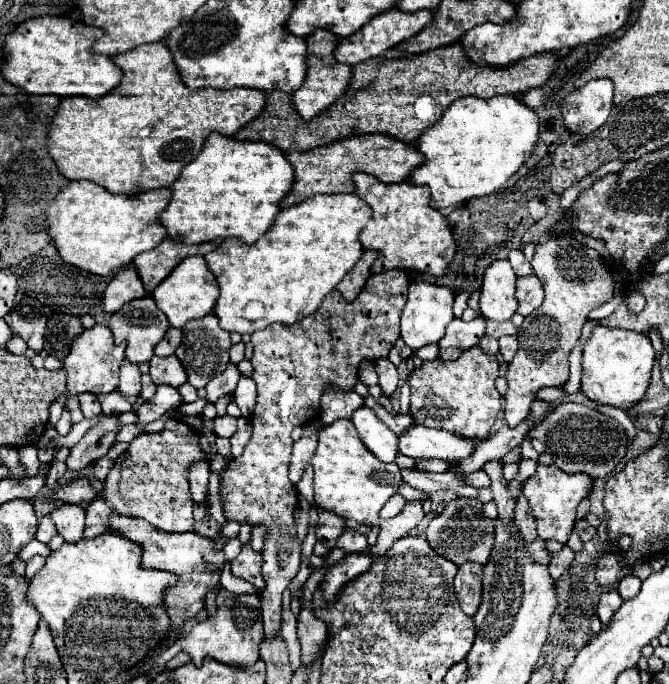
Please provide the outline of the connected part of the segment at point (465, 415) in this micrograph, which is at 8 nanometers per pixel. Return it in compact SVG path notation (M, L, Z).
M477 345L471 349L465 349L459 359L455 361L425 361L419 369L415 369L409 375L409 385L411 385L411 417L415 423L433 427L433 429L443 429L459 437L487 437L491 435L491 429L495 425L495 419L499 411L503 409L503 397L495 389L495 379L499 377L499 361L495 357L485 355Z

